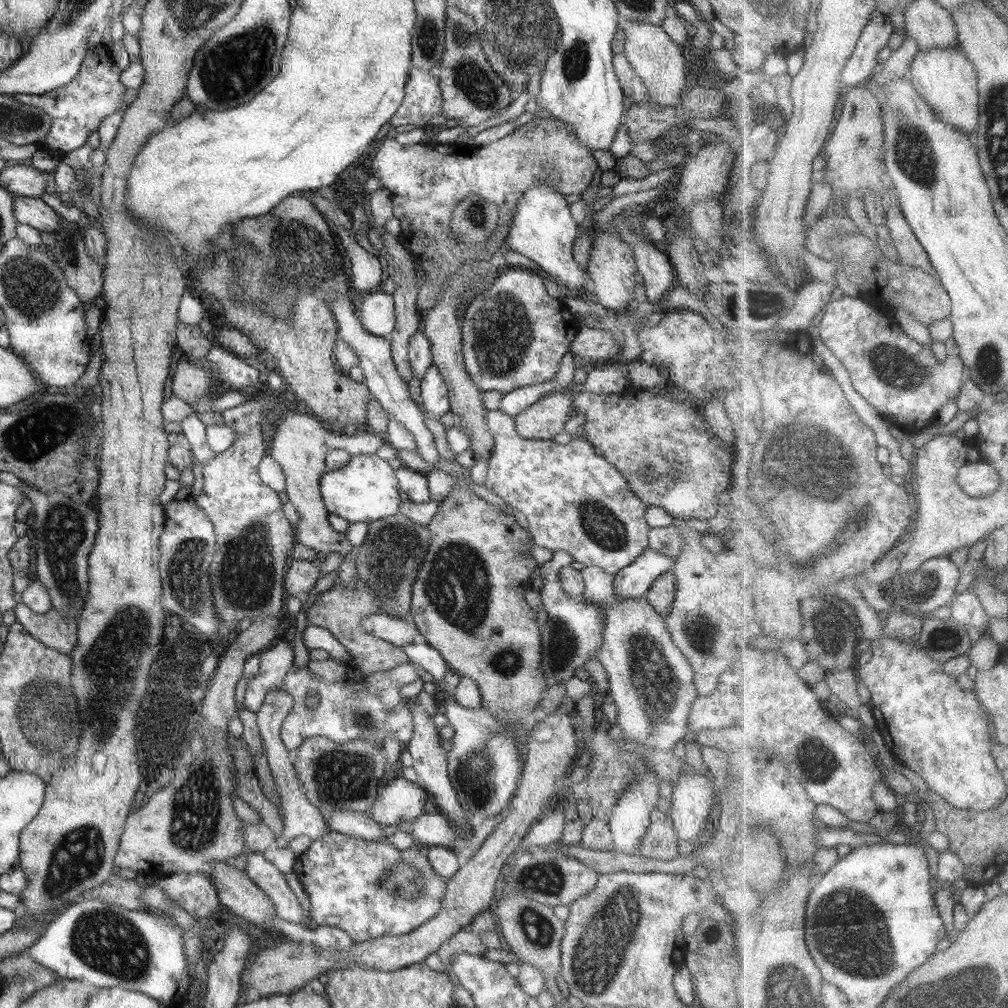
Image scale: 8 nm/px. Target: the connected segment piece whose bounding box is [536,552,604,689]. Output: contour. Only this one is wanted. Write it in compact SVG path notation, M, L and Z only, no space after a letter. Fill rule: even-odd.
M556 552L550 562L539 565L536 570L544 577L544 588L540 588L542 603L547 611L547 622L541 630L542 638L542 671L546 679L546 689L557 683L566 683L576 674L578 667L585 667L591 658L598 659L598 647L601 646L601 633L604 616L600 606L572 597L560 584L559 571L568 567L574 558L568 552Z

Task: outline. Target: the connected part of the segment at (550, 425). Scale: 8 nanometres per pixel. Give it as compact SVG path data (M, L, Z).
M572 389L562 393L555 391L517 414L514 417L514 428L522 438L548 440L564 430L565 422L570 418L572 411Z

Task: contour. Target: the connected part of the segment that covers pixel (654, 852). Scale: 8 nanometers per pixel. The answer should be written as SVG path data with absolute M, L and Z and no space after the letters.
M654 808L650 826L640 840L640 854L656 860L674 860L678 856L678 836L668 821L668 815Z

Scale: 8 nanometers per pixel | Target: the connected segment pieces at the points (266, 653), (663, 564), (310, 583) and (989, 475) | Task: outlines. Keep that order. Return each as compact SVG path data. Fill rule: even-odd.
M278 638L269 649L260 652L260 672L246 684L245 708L257 712L267 692L278 688L292 667L294 647L286 640Z
M647 547L636 561L622 568L615 575L616 599L640 598L648 592L656 578L671 571L672 558L663 556Z
M292 559L283 577L286 594L303 598L320 578L320 565L308 560Z
M985 459L970 461L960 471L960 485L974 498L995 494L1002 485L1000 470Z

